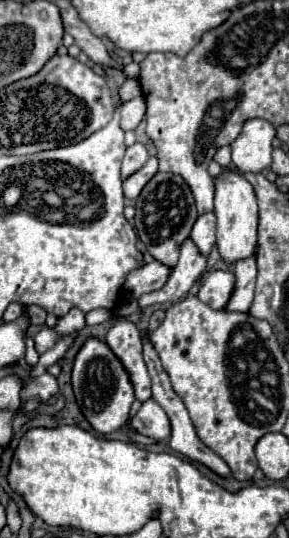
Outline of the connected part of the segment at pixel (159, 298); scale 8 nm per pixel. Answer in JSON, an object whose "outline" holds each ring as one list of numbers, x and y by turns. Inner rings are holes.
{"outline":[[190,237,184,239,184,243,180,247,180,259,178,259,166,287,138,297,140,309,156,305,156,303,176,303,176,301,184,299,188,295,190,287,194,285,194,281,200,279,204,269,206,269,206,257,198,251,196,243]]}

